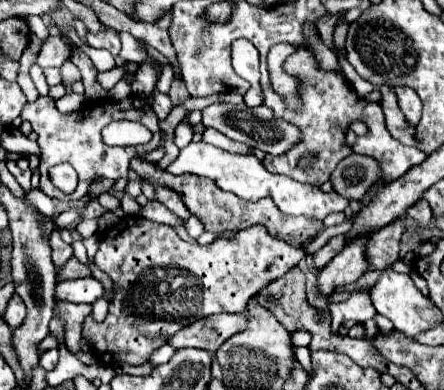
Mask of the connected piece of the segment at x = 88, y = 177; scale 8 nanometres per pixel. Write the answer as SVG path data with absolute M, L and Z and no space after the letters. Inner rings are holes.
M39 97L35 103L27 103L21 111L21 117L25 121L29 121L33 125L33 131L39 135L37 143L41 147L41 183L39 183L39 189L49 195L49 197L55 197L55 199L83 199L89 195L89 185L99 179L99 177L105 177L105 179L127 179L127 165L133 157L139 157L139 155L147 155L151 153L153 149L159 147L159 139L161 139L161 133L159 133L159 117L155 114L149 104L143 105L146 101L134 101L123 99L123 101L99 101L99 103L87 103L83 109L79 111L71 111L71 113L61 113L57 107L55 107L55 101L51 97ZM115 119L133 119L133 121L141 121L141 125L145 125L151 133L153 133L153 139L147 143L147 145L133 145L133 147L125 147L125 149L109 149L103 141L101 141L101 129L115 121ZM57 163L71 163L79 175L79 185L73 193L63 193L61 189L53 187L51 185L51 179L45 179L47 177L47 171L49 167L57 165Z

